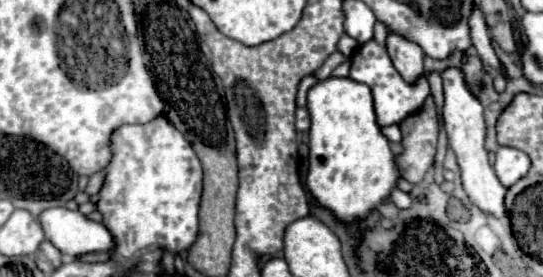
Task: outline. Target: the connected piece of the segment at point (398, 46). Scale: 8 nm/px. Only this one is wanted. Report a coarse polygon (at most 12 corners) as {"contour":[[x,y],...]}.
{"contour":[[389,33],[387,51],[405,83],[423,77],[419,45]]}

